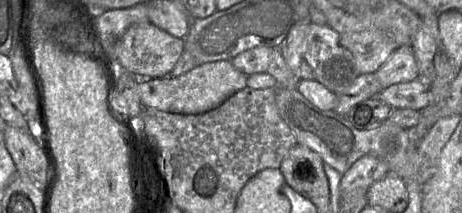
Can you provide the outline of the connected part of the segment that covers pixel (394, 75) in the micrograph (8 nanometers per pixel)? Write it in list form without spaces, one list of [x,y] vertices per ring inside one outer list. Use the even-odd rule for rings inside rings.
[[[411,45],[397,48],[376,72],[380,90],[420,78],[417,59]]]

